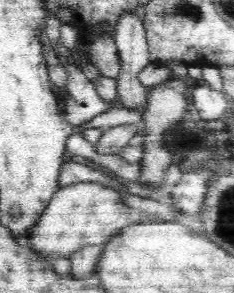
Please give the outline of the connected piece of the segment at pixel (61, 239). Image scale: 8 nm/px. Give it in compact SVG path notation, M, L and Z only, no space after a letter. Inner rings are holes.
M75 183L55 190L51 201L40 211L35 223L26 235L28 251L34 255L34 263L52 268L53 261L71 259L85 247L107 245L115 235L130 223L127 221L128 206L120 201L119 193L113 188L96 183Z

